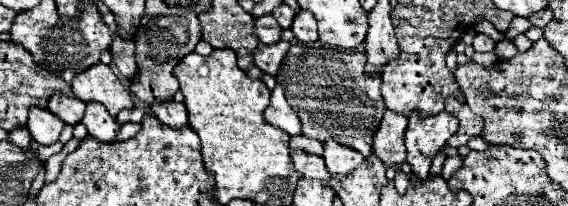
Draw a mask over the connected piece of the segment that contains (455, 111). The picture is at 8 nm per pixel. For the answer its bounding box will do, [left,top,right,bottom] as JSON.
[444,98,484,148]

